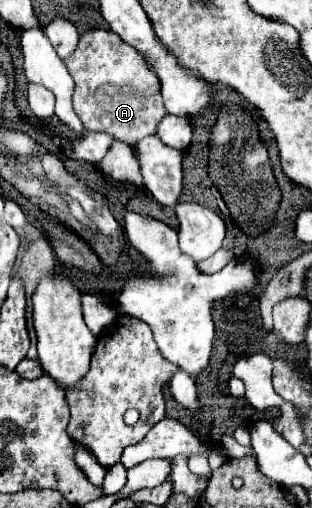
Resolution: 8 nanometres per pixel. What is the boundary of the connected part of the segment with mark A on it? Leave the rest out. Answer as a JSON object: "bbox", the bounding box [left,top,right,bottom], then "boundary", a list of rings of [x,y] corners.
{"bbox":[64,30,166,144],"boundary":[[[88,30],[80,36],[76,50],[64,60],[74,78],[74,112],[88,132],[108,132],[116,140],[136,144],[156,132],[158,122],[166,116],[162,108],[160,80],[150,72],[138,50],[118,40],[108,30]]]}

